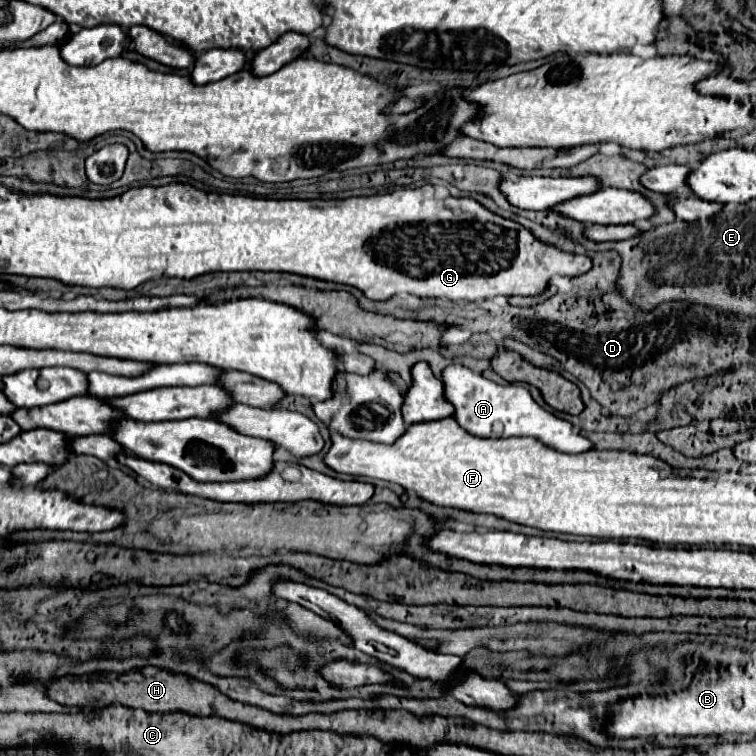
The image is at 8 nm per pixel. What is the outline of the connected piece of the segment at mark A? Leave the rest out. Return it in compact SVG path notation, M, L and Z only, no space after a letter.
M451 364L443 370L441 382L445 386L445 398L455 406L455 420L473 436L481 438L509 438L509 436L533 436L541 440L543 444L549 444L555 450L577 454L593 448L593 444L579 434L579 430L541 408L529 394L525 386L517 384L495 384L487 378L483 378L477 372L471 372L469 368L461 364Z

